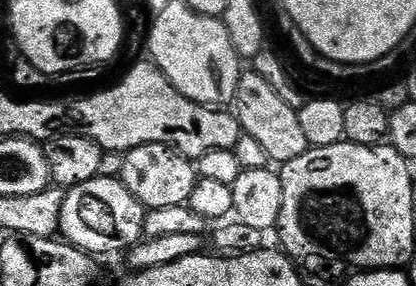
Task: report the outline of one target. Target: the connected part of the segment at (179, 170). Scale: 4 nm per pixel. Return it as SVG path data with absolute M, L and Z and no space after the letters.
M162 143L139 145L120 156L121 184L149 211L167 209L171 205L186 205L199 184L199 176L194 160L180 155L174 147Z

